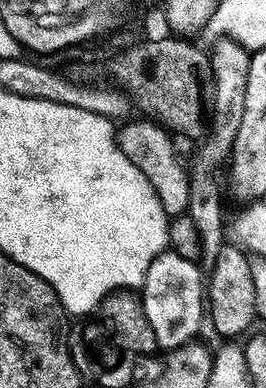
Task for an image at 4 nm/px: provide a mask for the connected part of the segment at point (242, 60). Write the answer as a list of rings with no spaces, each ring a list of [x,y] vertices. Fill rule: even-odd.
[[[221,37],[214,43],[217,44],[209,55],[211,98],[207,103],[207,126],[203,138],[196,144],[198,147],[193,160],[187,163],[190,187],[187,214],[195,221],[195,229],[199,229],[200,262],[205,265],[212,265],[226,242],[225,227],[221,224],[221,191],[217,188],[217,174],[220,171],[222,174],[223,168],[229,162],[229,155],[235,145],[235,136],[239,133],[239,124],[243,121],[243,93],[247,93],[250,56],[250,52],[234,39]]]

